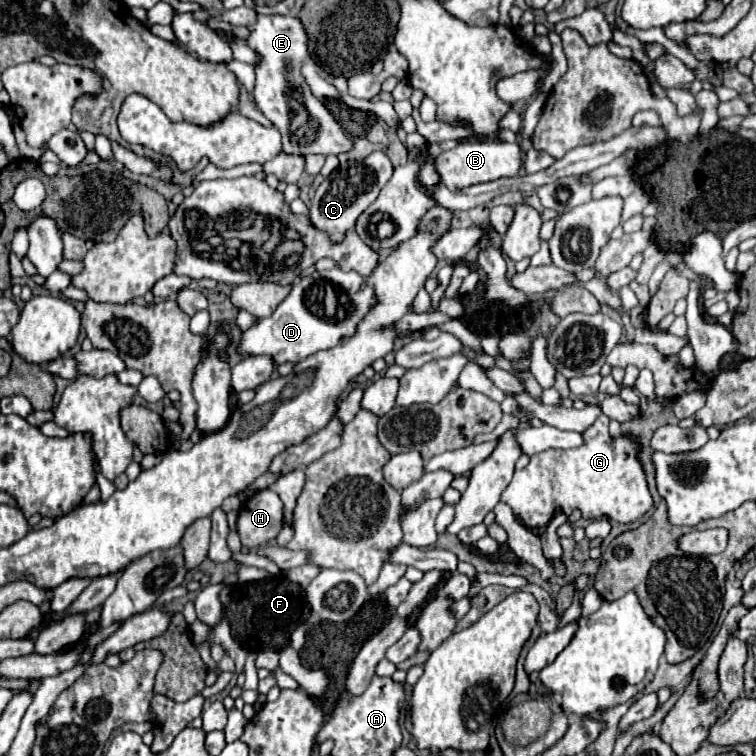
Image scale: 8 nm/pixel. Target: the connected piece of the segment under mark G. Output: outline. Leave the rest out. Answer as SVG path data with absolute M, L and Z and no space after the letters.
M600 415L582 437L584 445L576 449L548 449L532 457L524 469L514 473L514 479L502 491L500 501L510 505L526 527L546 527L558 509L566 515L580 509L584 519L606 517L618 523L632 523L652 507L646 473L638 459L640 443L628 435L612 439L608 435L608 417L604 415Z

